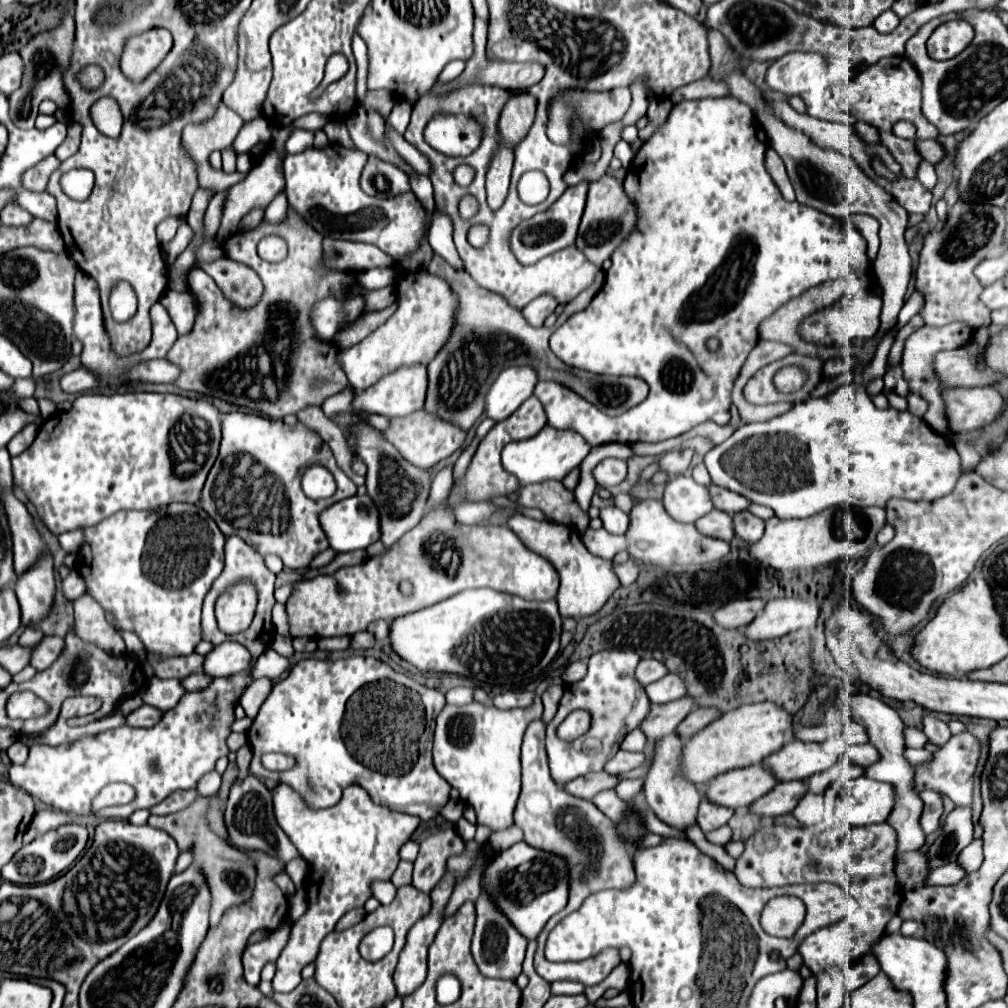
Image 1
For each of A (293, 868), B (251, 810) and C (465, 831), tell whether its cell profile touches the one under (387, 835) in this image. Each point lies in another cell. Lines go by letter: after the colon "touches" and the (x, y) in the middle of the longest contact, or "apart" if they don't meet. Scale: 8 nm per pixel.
A: touches (307, 869)
B: touches (281, 828)
C: apart

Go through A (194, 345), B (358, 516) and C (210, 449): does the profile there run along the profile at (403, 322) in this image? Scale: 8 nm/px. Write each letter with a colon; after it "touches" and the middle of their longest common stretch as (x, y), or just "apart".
A: touches (342, 369)
B: apart
C: apart

